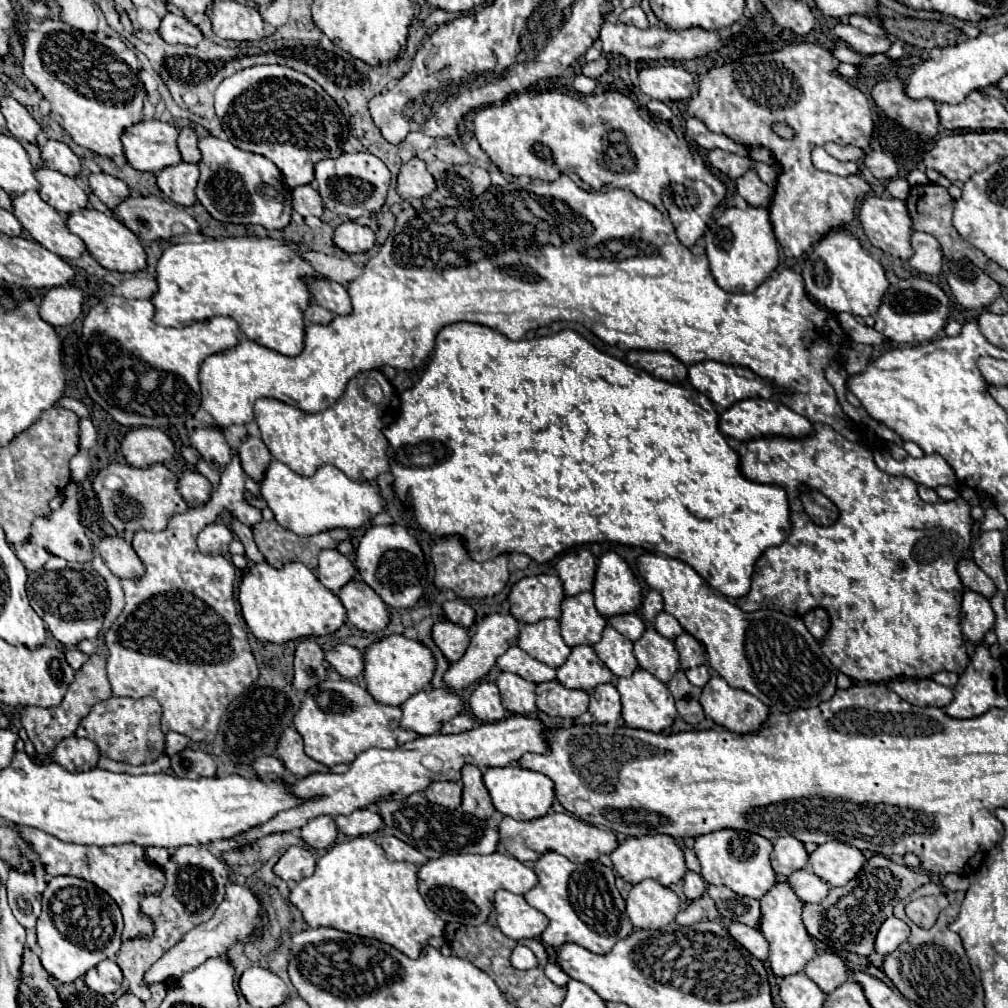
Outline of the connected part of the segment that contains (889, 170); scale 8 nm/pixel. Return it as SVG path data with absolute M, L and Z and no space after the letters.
M872 151L864 157L864 165L866 169L880 181L888 181L892 177L896 177L898 167L894 163L894 159L890 159L884 151Z

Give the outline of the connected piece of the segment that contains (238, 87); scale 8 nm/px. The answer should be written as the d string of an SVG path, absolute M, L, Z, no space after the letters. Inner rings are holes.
M256 65L224 79L216 89L216 115L228 135L228 141L242 151L270 159L282 171L282 179L288 187L312 183L314 165L322 159L340 157L342 145L348 139L348 119L342 115L336 101L314 79L284 65Z

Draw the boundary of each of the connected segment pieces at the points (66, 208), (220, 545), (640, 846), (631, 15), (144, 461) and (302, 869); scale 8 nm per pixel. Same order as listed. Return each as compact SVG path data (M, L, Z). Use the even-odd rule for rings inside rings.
M40 167L34 171L38 183L40 183L40 197L52 205L56 211L60 213L72 213L78 211L82 207L88 205L88 197L84 193L84 189L76 183L74 177L62 175L60 171L48 169L48 167Z
M210 523L198 535L198 549L204 555L228 555L228 543L232 539L234 535L226 525Z
M650 833L650 835L642 835L642 837L626 837L612 851L610 859L614 863L614 871L630 883L640 883L640 881L652 877L658 883L664 883L666 887L670 887L672 883L680 881L684 877L684 873L688 871L686 863L684 863L684 853L678 845L678 839L674 839L672 835L664 835L664 833Z
M638 5L622 11L622 13L620 13L620 21L626 23L626 25L634 25L634 27L638 27L638 29L646 29L646 27L648 27L648 19L646 19L644 11L642 11Z
M154 427L132 429L122 441L122 453L134 467L148 467L148 463L164 463L174 455L172 439Z
M290 847L274 865L274 873L284 881L306 879L316 869L316 857L306 847Z

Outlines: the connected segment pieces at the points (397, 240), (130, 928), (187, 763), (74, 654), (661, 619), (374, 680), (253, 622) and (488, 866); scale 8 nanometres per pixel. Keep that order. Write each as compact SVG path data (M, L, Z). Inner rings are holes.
M560 175L556 181L552 183L528 183L526 187L518 185L518 183L508 183L504 189L500 187L490 187L488 191L484 191L480 197L460 203L456 199L444 199L444 203L440 201L430 201L430 211L422 211L418 215L418 211L414 207L406 207L398 217L396 217L396 227L394 231L388 235L388 239L384 241L384 245L380 247L378 255L370 257L370 261L364 265L364 271L360 275L360 279L352 281L348 287L348 295L352 299L352 311L348 315L334 315L332 321L328 325L316 325L310 323L306 325L306 335L304 335L304 349L298 357L286 357L280 355L276 351L264 349L248 339L240 339L238 345L212 353L208 355L202 363L200 363L200 395L202 395L202 407L214 417L214 421L222 427L230 427L230 425L246 425L254 419L254 403L260 397L270 397L270 399L278 399L284 401L288 405L294 405L306 413L318 413L324 411L328 407L332 407L340 395L346 391L348 381L360 373L360 371L368 371L368 369L380 369L382 365L392 365L396 369L414 369L418 367L434 349L434 339L436 333L456 321L470 321L470 323L480 323L486 327L492 327L494 331L500 331L504 337L516 341L522 339L526 335L526 331L530 329L538 329L542 325L550 325L552 321L576 321L582 323L584 327L588 327L598 339L602 339L608 345L616 345L620 343L622 351L630 351L630 349L646 349L646 351L668 351L672 353L676 359L680 359L684 365L690 363L700 363L700 361L718 361L718 363L726 363L726 365L738 365L738 367L748 367L750 371L754 371L760 379L774 383L780 389L786 389L788 393L780 393L778 401L792 407L792 411L804 415L810 423L830 423L836 431L846 433L846 425L844 421L848 421L846 413L842 411L838 397L834 393L834 387L826 381L824 369L832 363L840 359L840 349L842 349L842 341L846 341L846 335L842 333L842 327L838 325L838 317L834 313L830 313L828 309L818 307L814 301L810 301L810 297L806 295L804 289L804 279L800 273L792 271L792 269L784 269L772 277L768 277L756 291L752 293L728 293L722 287L716 285L710 267L708 267L708 259L706 255L692 255L688 247L682 247L682 243L676 237L674 225L670 221L668 215L660 213L654 205L638 199L634 193L624 191L624 189L606 189L606 191L584 191L580 189L568 175Z
M20 827L18 829L32 847L36 847L36 853L40 855L40 861L46 865L48 875L74 875L82 877L86 881L92 881L100 889L104 889L112 899L122 909L124 915L124 939L136 937L140 933L152 933L152 923L140 917L138 907L140 907L140 893L144 891L160 891L164 887L164 875L160 867L146 863L142 859L144 849L134 843L126 845L112 845L112 847L96 847L96 845L76 845L76 843L66 843L56 839L54 835L48 835L44 831L32 829L32 827Z
M184 749L172 755L170 763L172 763L172 771L184 779L200 779L200 777L216 775L214 759L200 749Z
M70 649L70 651L66 651L66 659L68 659L68 663L70 663L72 669L80 669L86 663L88 655L82 653L80 649Z
M662 611L662 613L656 615L656 619L654 619L654 629L660 631L660 635L664 635L664 637L668 637L668 639L676 639L676 637L684 631L682 625L680 625L670 613L666 613L666 611Z
M390 635L370 645L364 651L364 659L366 659L366 667L364 667L366 689L376 701L384 705L402 705L406 699L416 695L418 691L428 689L432 675L436 671L434 653L422 641L408 639L404 635Z
M266 561L250 563L238 587L238 601L250 633L260 641L280 645L298 637L330 635L346 621L340 599L302 563L286 563L282 569L276 569Z
M452 853L438 859L430 859L418 871L420 895L424 897L430 911L440 915L446 923L466 923L480 925L488 919L494 909L494 893L506 889L512 893L528 893L538 883L536 873L506 853L472 855L472 853Z

